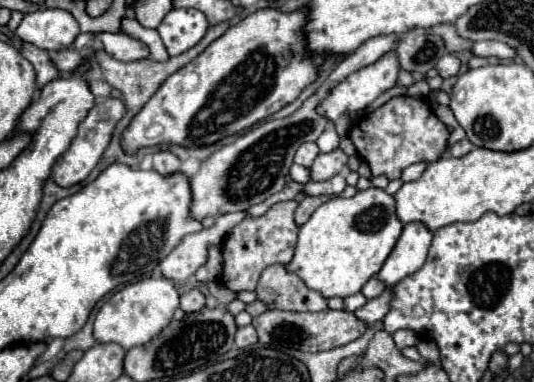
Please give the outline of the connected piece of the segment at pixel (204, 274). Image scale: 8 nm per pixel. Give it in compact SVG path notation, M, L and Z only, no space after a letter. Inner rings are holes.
M220 246L208 248L208 262L196 272L198 282L214 282L222 276L222 252Z

